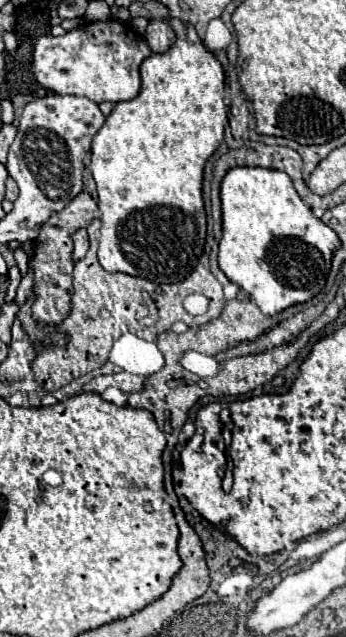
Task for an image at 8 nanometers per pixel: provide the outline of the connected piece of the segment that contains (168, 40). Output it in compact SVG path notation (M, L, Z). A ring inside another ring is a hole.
M151 19L145 31L145 41L149 43L153 53L161 53L167 51L173 41L175 41L175 31L171 29L171 25L163 19Z

